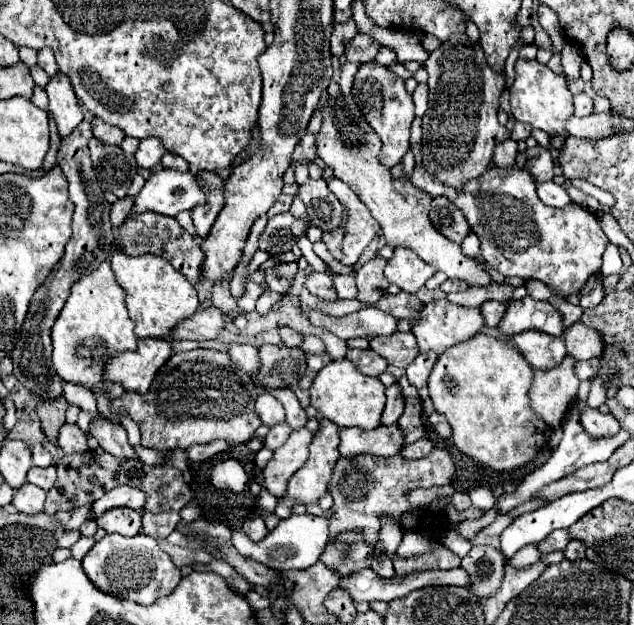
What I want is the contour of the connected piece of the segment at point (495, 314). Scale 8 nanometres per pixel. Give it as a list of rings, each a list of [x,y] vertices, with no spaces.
[[[484,302],[484,304],[480,306],[482,318],[484,318],[486,326],[490,326],[490,328],[494,328],[494,326],[500,322],[504,310],[506,310],[506,304],[502,304],[502,302]]]

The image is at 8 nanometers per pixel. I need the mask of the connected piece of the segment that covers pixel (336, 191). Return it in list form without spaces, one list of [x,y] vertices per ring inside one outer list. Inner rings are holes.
[[[328,178],[326,184],[332,188],[332,194],[344,206],[344,222],[334,232],[324,232],[322,242],[328,246],[328,252],[338,258],[342,264],[356,264],[362,250],[368,246],[364,240],[370,236],[378,236],[380,224],[372,218],[370,210],[364,202],[350,190],[346,182],[340,178]],[[344,242],[344,244],[342,244]]]

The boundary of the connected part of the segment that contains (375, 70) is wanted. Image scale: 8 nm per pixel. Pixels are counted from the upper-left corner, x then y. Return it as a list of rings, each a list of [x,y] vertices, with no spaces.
[[[372,60],[372,62],[364,62],[358,68],[354,86],[352,86],[352,96],[354,96],[354,102],[358,104],[360,112],[368,120],[368,124],[382,138],[380,162],[384,162],[384,166],[392,168],[394,164],[398,164],[402,160],[402,156],[410,148],[410,124],[414,120],[412,94],[406,90],[404,80],[400,76],[392,74],[392,70],[378,64],[376,60]]]

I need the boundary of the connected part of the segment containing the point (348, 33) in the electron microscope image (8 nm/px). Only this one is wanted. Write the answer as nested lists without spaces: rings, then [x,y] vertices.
[[[352,18],[348,22],[334,22],[332,38],[330,38],[330,50],[334,56],[344,54],[344,46],[352,38],[352,34],[356,34],[356,24]]]

